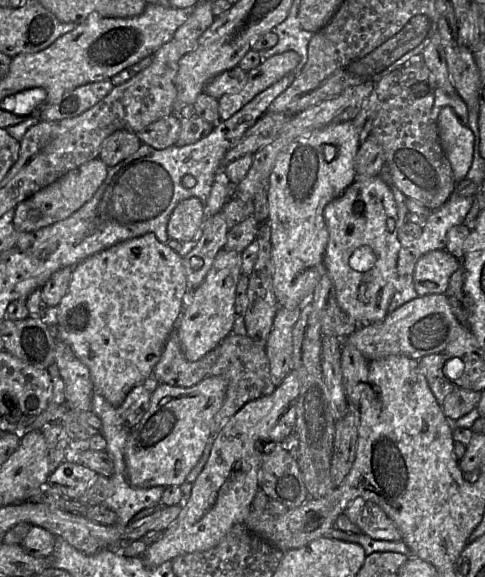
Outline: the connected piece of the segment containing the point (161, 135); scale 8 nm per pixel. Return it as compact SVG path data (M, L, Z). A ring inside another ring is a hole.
M170 114L149 124L136 134L142 143L155 149L165 149L176 145L180 131L181 117L176 114Z

